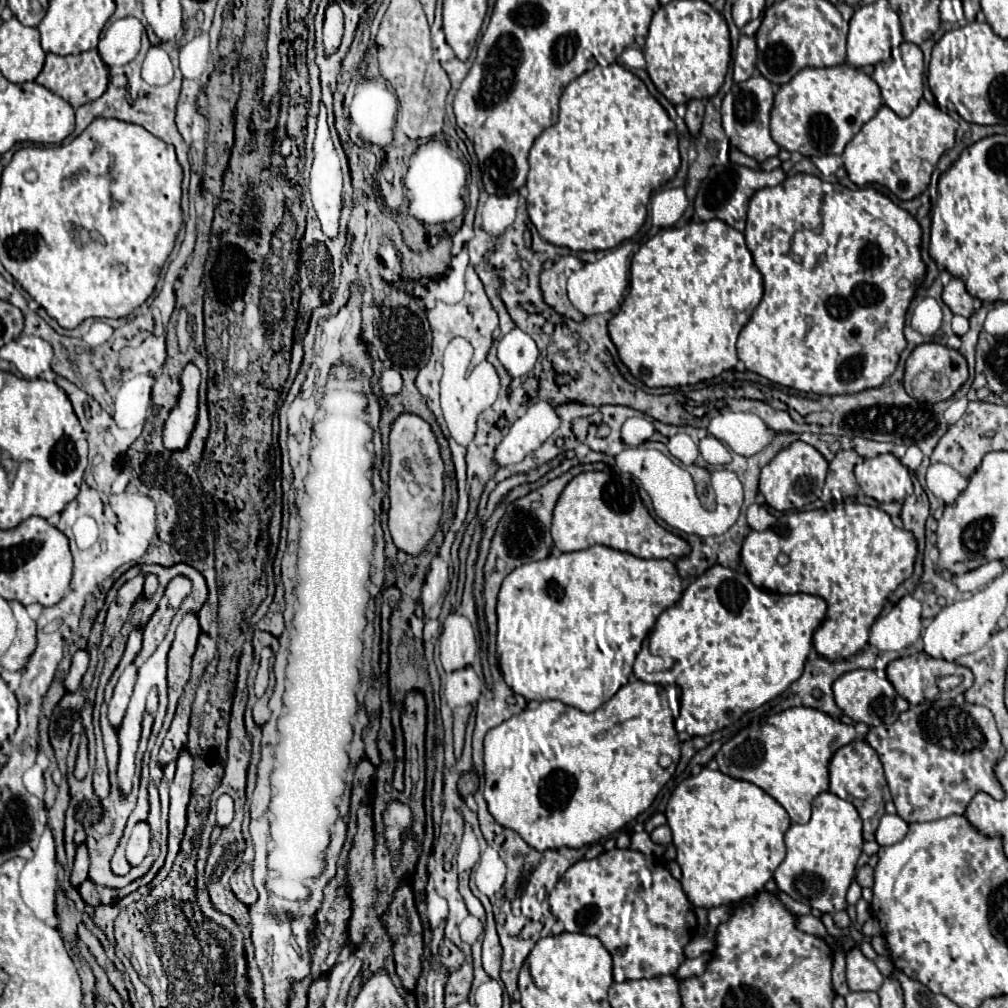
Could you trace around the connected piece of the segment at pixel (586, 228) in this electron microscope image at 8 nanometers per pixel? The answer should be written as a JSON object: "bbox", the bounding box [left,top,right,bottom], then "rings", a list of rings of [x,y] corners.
{"bbox":[527,64,679,252],"rings":[[[609,64],[607,68],[595,66],[593,70],[585,72],[583,76],[579,76],[577,80],[573,80],[559,102],[559,120],[555,126],[549,126],[533,144],[531,152],[529,152],[529,176],[527,176],[527,212],[531,222],[535,224],[537,232],[541,234],[541,238],[549,244],[555,246],[565,246],[571,248],[573,252],[597,252],[597,250],[611,250],[615,246],[619,246],[623,240],[629,240],[631,236],[637,234],[637,230],[645,224],[647,220],[647,204],[651,200],[653,190],[665,186],[669,180],[675,178],[679,170],[679,148],[677,148],[677,132],[675,132],[675,124],[669,118],[669,114],[665,112],[665,108],[649,94],[647,86],[641,82],[639,76],[635,76],[631,70],[627,70],[621,64]]]}

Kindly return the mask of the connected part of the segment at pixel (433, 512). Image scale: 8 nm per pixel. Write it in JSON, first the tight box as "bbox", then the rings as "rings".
{"bbox":[389,414,445,556],"rings":[[[399,414],[389,430],[389,532],[399,550],[417,556],[437,532],[443,512],[443,478],[445,464],[431,426],[417,414]]]}

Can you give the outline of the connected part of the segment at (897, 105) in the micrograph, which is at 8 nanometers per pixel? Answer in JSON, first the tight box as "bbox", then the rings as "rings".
{"bbox":[873,42,925,116],"rings":[[[903,42],[899,47],[892,49],[891,60],[879,62],[873,72],[873,80],[881,88],[883,102],[897,114],[897,116],[909,116],[917,102],[923,97],[925,64],[924,55],[919,46]]]}

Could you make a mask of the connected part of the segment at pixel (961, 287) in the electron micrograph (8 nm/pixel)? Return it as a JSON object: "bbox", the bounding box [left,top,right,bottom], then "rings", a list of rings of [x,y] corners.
{"bbox":[943,278,975,318],"rings":[[[951,278],[951,282],[943,290],[943,302],[951,308],[953,314],[971,318],[975,312],[975,300],[973,296],[965,290],[965,284],[959,278]]]}

